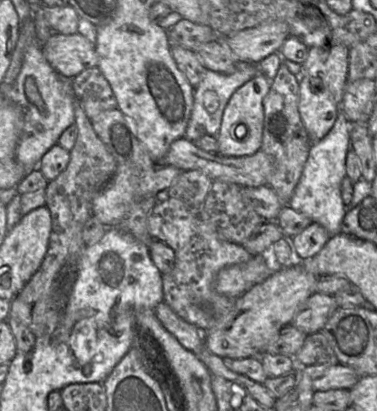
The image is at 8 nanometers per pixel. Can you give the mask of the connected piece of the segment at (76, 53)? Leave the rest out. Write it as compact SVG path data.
M78 32L69 35L53 33L41 44L41 49L50 66L66 78L73 78L98 64L94 44Z

